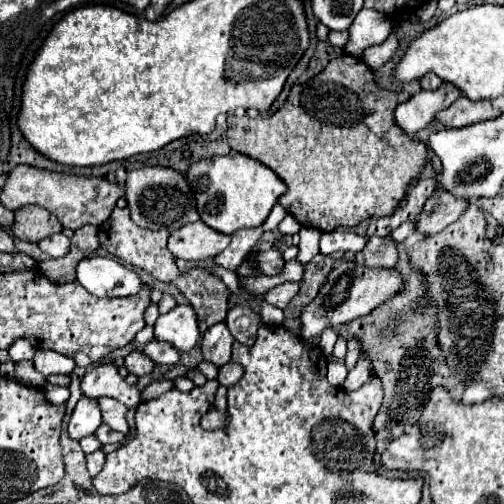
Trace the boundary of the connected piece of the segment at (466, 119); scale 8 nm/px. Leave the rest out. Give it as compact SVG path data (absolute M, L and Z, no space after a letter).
M462 95L448 109L440 111L436 115L436 121L446 127L466 127L466 125L474 125L474 123L480 123L486 119L494 119L498 115L500 115L500 111L496 111L492 107L492 101L488 101L488 99L472 101Z

